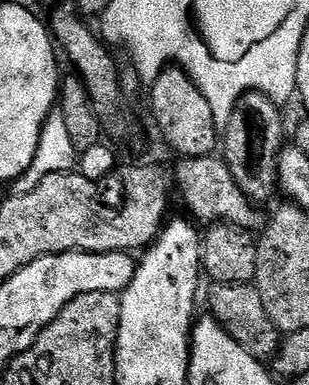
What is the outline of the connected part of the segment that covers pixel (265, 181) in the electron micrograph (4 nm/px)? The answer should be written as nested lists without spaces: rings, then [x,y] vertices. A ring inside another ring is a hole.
[[[249,91],[234,106],[232,117],[224,129],[224,162],[236,177],[236,185],[240,185],[251,203],[263,205],[279,190],[278,156],[288,139],[288,127],[282,124],[279,104],[273,103],[269,97],[259,91]]]

